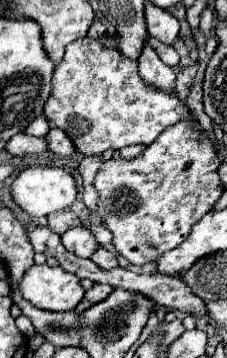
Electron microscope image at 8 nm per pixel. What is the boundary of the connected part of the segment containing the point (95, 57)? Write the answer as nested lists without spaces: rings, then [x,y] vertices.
[[[91,38],[75,40],[65,48],[65,56],[61,64],[57,64],[53,70],[53,92],[45,104],[45,116],[53,126],[61,128],[73,140],[75,148],[83,156],[101,154],[109,148],[121,150],[123,146],[131,146],[131,144],[149,146],[151,142],[155,142],[155,138],[161,134],[163,128],[169,128],[183,120],[191,120],[193,128],[199,130],[199,122],[191,118],[191,110],[179,102],[177,94],[167,94],[155,88],[147,88],[137,74],[137,62],[123,58],[119,50],[103,48],[97,40]]]

